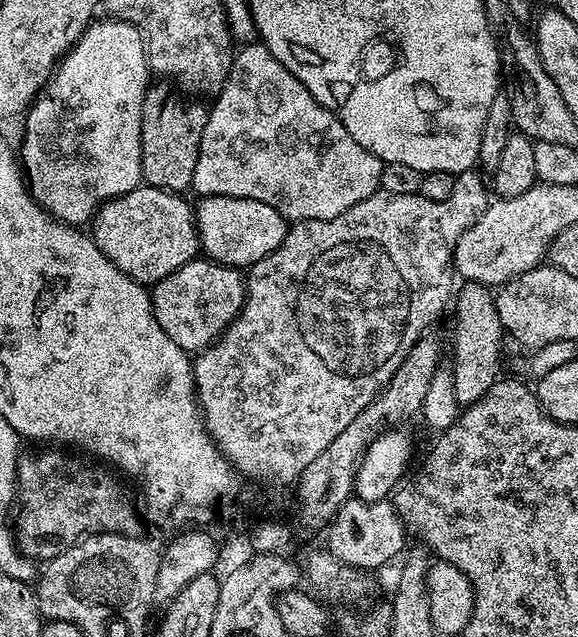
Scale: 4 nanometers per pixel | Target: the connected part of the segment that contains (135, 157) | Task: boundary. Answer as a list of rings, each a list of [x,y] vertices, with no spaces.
[[[115,18],[93,19],[87,30],[78,38],[76,45],[62,57],[56,65],[56,71],[48,83],[44,85],[44,91],[32,101],[28,111],[23,113],[24,120],[24,141],[18,144],[18,160],[22,165],[22,171],[26,177],[29,193],[33,200],[46,209],[49,214],[63,224],[73,226],[84,226],[89,223],[99,212],[106,200],[113,200],[115,196],[126,194],[130,190],[141,187],[144,171],[142,170],[142,106],[144,98],[150,87],[150,69],[148,67],[148,49],[143,32],[135,28],[130,22],[117,20]]]

